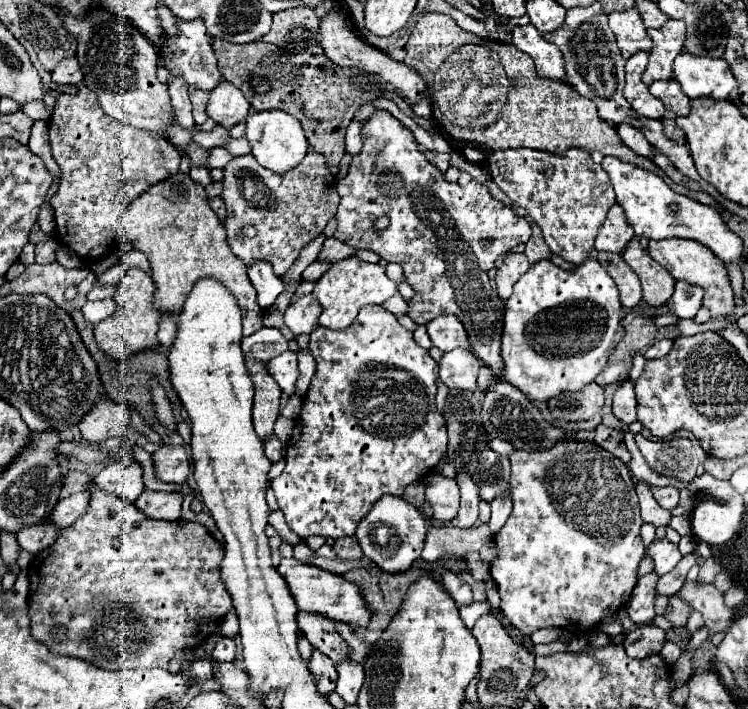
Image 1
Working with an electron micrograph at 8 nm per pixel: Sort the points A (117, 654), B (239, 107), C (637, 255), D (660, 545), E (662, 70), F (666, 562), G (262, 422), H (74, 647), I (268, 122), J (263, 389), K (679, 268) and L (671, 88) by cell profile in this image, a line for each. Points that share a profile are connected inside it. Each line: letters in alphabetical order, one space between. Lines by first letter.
A H
B
C
D F
E
G J
I
K
L

